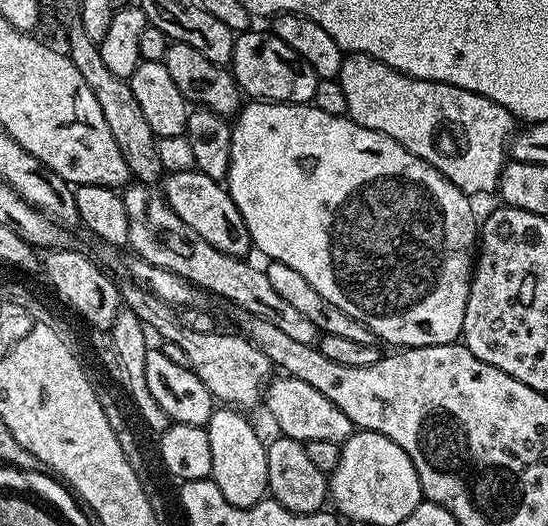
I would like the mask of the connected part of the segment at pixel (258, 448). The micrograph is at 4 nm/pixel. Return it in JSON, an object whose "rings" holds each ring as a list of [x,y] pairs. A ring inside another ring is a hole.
{"rings":[[[218,407],[204,427],[208,443],[212,447],[212,471],[210,477],[220,487],[220,495],[241,509],[252,507],[263,500],[268,493],[268,455],[267,442],[258,438],[250,421],[237,408]]]}

